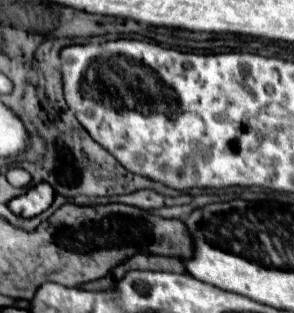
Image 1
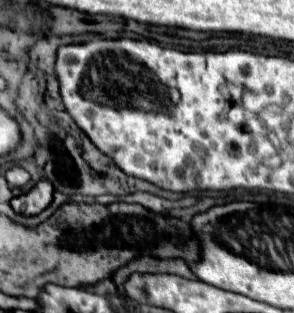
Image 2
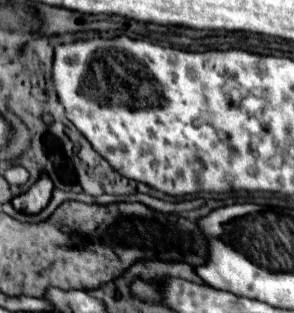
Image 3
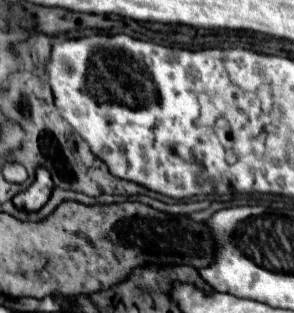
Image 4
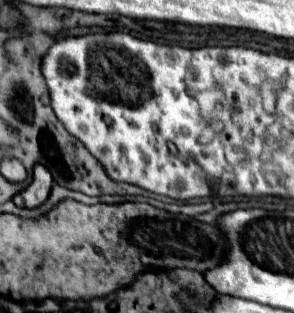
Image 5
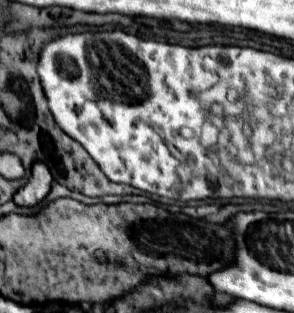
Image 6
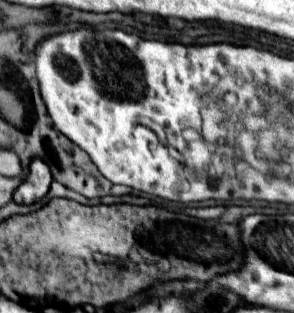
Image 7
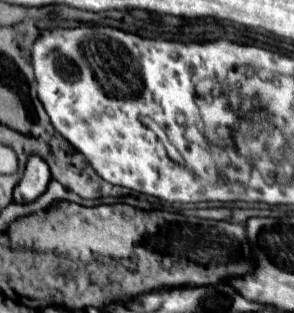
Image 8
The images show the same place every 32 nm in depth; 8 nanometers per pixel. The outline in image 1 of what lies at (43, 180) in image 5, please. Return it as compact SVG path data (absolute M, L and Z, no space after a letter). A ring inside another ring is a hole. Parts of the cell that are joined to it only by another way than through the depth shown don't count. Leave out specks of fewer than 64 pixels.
M36 184L24 196L16 196L8 202L8 208L22 218L34 218L50 208L54 200L54 190L50 184Z

